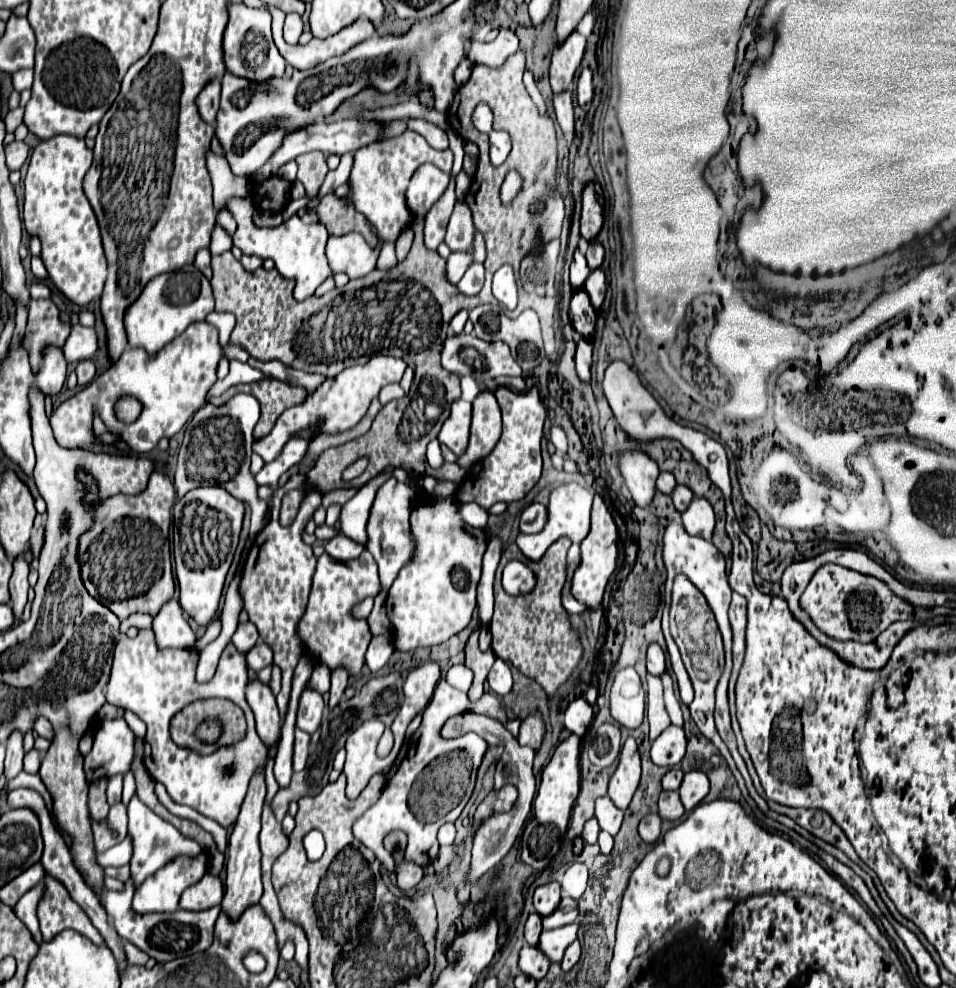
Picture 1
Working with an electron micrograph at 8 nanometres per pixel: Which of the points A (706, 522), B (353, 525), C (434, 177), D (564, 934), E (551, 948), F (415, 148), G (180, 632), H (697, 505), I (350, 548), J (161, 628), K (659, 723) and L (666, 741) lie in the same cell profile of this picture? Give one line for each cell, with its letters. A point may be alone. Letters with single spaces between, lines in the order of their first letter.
A H
B
C
D E
F
G J
I
K
L

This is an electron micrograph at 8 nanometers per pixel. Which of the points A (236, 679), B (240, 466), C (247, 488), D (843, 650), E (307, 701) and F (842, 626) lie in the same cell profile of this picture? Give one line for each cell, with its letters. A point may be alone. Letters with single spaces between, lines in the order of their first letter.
A
B C
D
E
F

